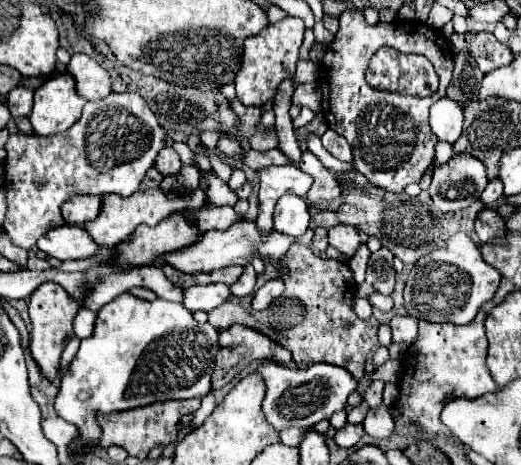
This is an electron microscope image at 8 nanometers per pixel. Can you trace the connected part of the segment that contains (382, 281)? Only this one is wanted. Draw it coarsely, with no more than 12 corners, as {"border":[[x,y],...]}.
{"border":[[379,248],[367,264],[367,280],[385,296],[393,292],[393,252]]}

